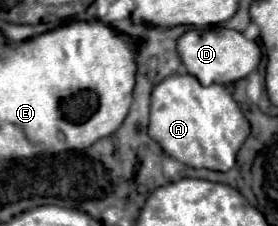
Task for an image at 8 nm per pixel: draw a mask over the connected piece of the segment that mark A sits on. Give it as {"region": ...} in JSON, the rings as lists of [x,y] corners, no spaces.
{"region":[[[173,74],[165,78],[161,84],[155,86],[151,94],[151,122],[149,122],[149,136],[159,142],[159,146],[171,158],[193,166],[193,168],[209,168],[227,172],[236,164],[237,150],[241,148],[251,132],[250,124],[243,112],[239,110],[237,102],[233,100],[229,90],[220,84],[201,86],[199,80],[191,74]]]}

